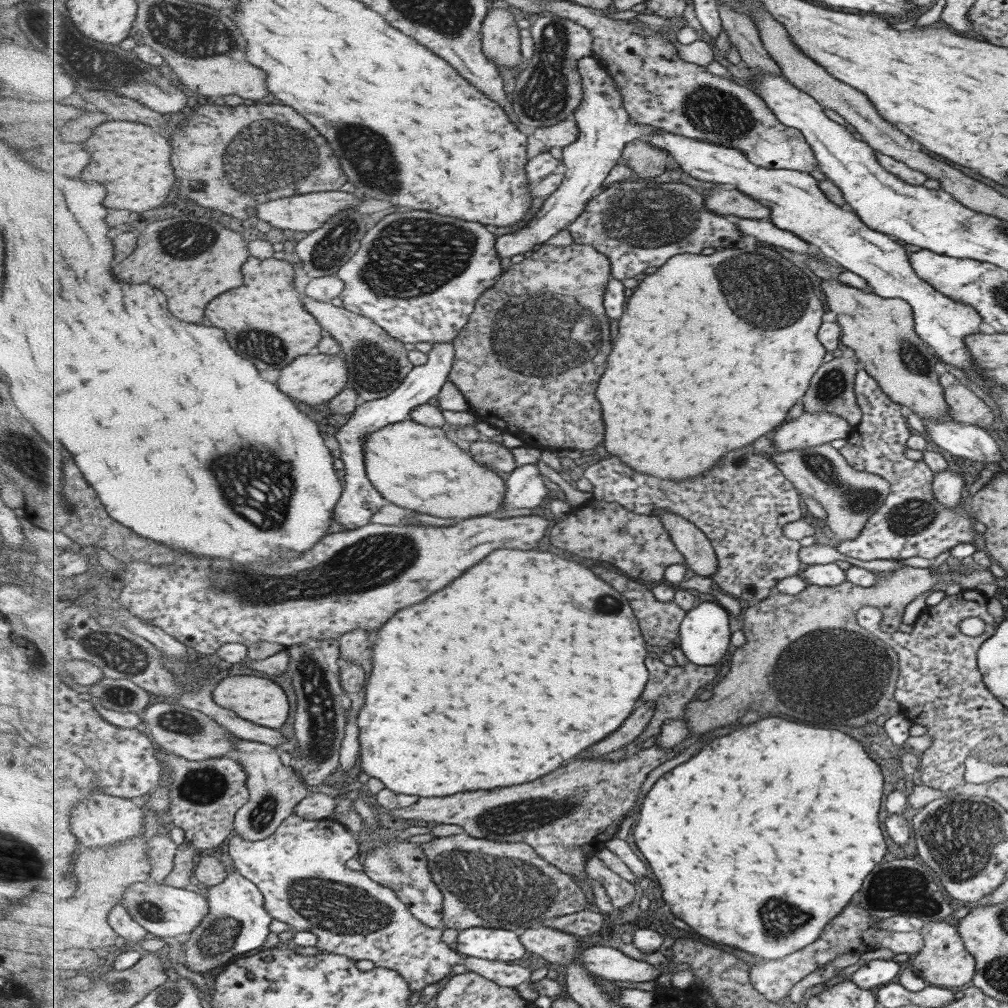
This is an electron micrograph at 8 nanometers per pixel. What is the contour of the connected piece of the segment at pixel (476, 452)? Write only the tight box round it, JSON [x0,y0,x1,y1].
[467,441,518,475]

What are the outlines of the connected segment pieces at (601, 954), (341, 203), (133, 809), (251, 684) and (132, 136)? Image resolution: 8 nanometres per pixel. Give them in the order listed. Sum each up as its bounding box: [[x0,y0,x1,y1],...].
[[580,946,664,982],[258,191,361,235],[71,790,146,849],[214,675,289,729],[83,119,175,212]]

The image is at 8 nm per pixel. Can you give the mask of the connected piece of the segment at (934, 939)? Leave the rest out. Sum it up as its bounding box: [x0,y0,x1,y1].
[911,919,975,988]

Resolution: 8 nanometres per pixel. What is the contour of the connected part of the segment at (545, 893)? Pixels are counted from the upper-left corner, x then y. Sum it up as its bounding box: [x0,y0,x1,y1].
[422,832,587,935]

